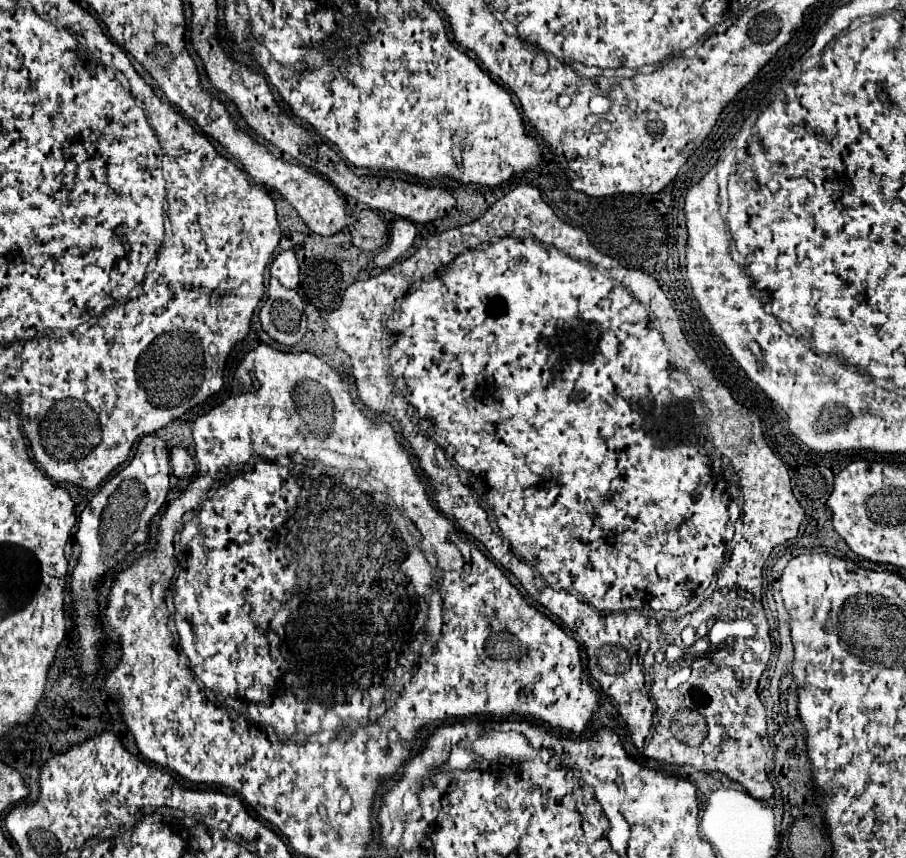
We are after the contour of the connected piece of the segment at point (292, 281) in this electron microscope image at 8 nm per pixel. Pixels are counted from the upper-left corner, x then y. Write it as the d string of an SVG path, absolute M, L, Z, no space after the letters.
M292 250L280 252L270 268L270 274L280 280L284 288L296 288L298 286L298 262Z

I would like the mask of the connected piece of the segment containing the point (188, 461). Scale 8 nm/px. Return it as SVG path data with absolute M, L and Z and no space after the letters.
M180 446L170 450L170 464L172 464L172 474L176 478L192 478L196 474L196 464L192 456Z

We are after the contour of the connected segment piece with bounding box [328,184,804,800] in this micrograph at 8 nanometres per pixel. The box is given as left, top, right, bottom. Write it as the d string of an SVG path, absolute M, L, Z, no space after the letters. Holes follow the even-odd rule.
M518 184L518 186L516 186L516 188L514 188L514 190L510 190L510 192L508 192L508 194L504 194L504 196L502 196L502 198L498 198L498 200L496 200L496 202L494 202L494 204L492 204L492 206L490 206L490 208L488 208L488 210L486 210L486 214L484 214L484 216L482 216L482 218L478 218L478 220L476 220L476 222L470 222L470 224L464 224L464 226L458 226L458 228L452 228L452 230L446 230L446 231L443 231L443 232L441 232L441 233L436 233L436 234L434 234L434 235L432 235L432 236L430 236L430 238L428 238L428 239L427 239L427 240L426 240L426 243L425 243L425 244L424 244L424 245L422 245L422 246L421 246L421 247L420 247L420 250L418 250L418 252L414 252L414 254L412 254L412 256L410 256L410 258L406 258L406 260L402 260L402 262L396 262L396 264L392 264L392 266L390 266L390 268L386 268L386 270L382 270L382 272L380 272L380 274L378 274L378 276L372 276L372 278L368 278L368 280L360 280L360 282L354 282L354 284L350 284L350 286L348 286L348 288L346 288L346 290L344 290L344 296L342 296L342 302L340 302L340 306L338 306L338 308L336 308L336 310L334 310L334 312L332 312L332 314L330 314L330 318L328 318L328 324L330 324L330 328L332 328L332 330L334 330L334 332L336 332L336 340L338 340L338 346L340 346L340 348L342 348L342 350L344 350L344 352L346 352L346 354L348 354L348 356L350 356L350 364L352 364L352 376L354 376L354 382L356 382L356 390L358 390L358 398L360 398L360 400L362 400L362 402L364 402L364 404L366 404L366 406L368 406L368 408L370 408L370 410L374 410L374 412L388 412L388 414L392 414L392 416L394 416L394 418L396 418L396 420L398 420L398 424L400 424L400 434L402 434L402 438L406 438L406 440L408 440L408 444L410 444L410 446L412 446L412 450L414 450L414 454L416 454L416 458L418 458L418 464L420 464L420 468L422 468L422 470L424 470L424 476L426 476L426 480L428 480L428 484L430 484L430 488L432 488L432 490L434 490L434 500L436 500L436 506L438 506L438 508L440 508L440 510L442 510L442 512L444 512L444 514L446 514L446 516L450 516L450 518L454 518L454 520L456 520L456 522L458 522L458 524L460 524L460 528L462 528L462 530L464 530L464 532L468 532L468 534L472 534L472 536L474 536L474 538L476 538L476 540L480 540L480 542L482 542L482 544L484 544L484 546L486 546L486 550L488 550L488 552L490 552L490 556L492 556L492 558L496 558L496 560L498 560L498 562L500 562L500 564L502 564L502 566L504 566L504 568L508 568L508 570L510 570L510 572L512 572L512 574L514 574L514 576L516 576L516 578L518 578L518 580L520 580L520 584L522 584L522 586L524 586L524 588L526 588L526 592L528 592L528 594L530 594L530 598L532 598L532 600L534 600L534 602L538 602L538 604L542 604L542 606L544 606L544 608L548 608L548 610L550 610L550 612L552 612L552 614L556 614L556 616L558 616L558 618L560 618L560 620L562 620L562 622L564 622L564 624L566 624L566 626L568 626L568 628L570 628L570 630L572 630L572 632L576 632L576 636L578 636L578 638L580 638L580 640L582 640L582 644L584 644L584 648L586 648L586 654L588 654L588 664L586 664L586 666L588 666L588 672L590 672L590 674L592 674L592 678L594 678L594 680L596 680L596 682L598 682L598 684L600 684L600 688L602 688L602 690L604 690L604 694L606 694L606 696L608 696L608 698L610 698L610 702L612 702L612 704L614 704L614 706L616 706L616 710L618 710L618 714L620 714L620 716L622 716L622 718L624 718L624 722L626 722L626 724L628 724L628 730L630 730L630 736L632 736L632 742L634 742L634 746L636 746L636 748L638 748L638 750L640 750L640 752L642 752L642 754L646 754L646 756L648 756L648 758L654 758L654 760L662 760L662 762L666 762L666 764L676 764L676 766L684 766L684 764L690 764L690 766L694 766L694 768L700 768L700 770L720 770L720 772L724 772L724 774L726 774L726 776L730 776L730 780L734 780L734 782L738 782L738 784L742 784L742 786L744 786L744 788L746 788L746 790L748 790L748 792L750 792L750 794L752 794L752 796L754 796L754 798L760 798L760 800L768 800L768 798L770 798L770 796L772 796L772 784L770 784L770 782L768 782L768 776L766 776L766 770L764 770L764 768L766 768L766 750L768 750L768 746L766 746L766 736L768 736L768 732L766 732L766 728L768 728L768 724L766 724L766 712L764 712L764 706L762 706L762 702L760 702L760 698L758 698L758 694L756 694L756 688L758 688L758 680L760 680L760 676L762 676L762 672L764 672L764 668L767 668L767 665L768 665L768 663L769 663L769 661L770 661L770 659L771 659L771 654L772 654L772 648L773 648L773 644L772 644L772 641L771 641L771 637L770 637L770 634L769 634L769 629L770 629L770 627L769 627L769 623L768 623L768 620L767 620L767 618L766 618L766 615L765 615L765 611L764 611L764 610L762 610L762 608L763 608L763 606L760 606L760 602L756 602L756 598L754 598L754 602L752 602L752 604L754 604L754 606L752 606L752 604L750 604L750 606L740 606L740 608L738 608L738 610L748 610L748 612L750 612L750 616L748 616L748 620L750 620L750 622L752 622L752 626L754 626L754 628L756 628L756 634L752 634L752 638L732 638L732 642L722 642L722 640L726 640L726 638L728 638L728 636L730 636L730 620L720 620L720 616L718 616L718 614L722 614L722 616L724 616L724 610L730 610L730 606L732 606L732 608L734 608L734 612L736 612L736 588L762 588L762 586L763 586L763 584L764 584L764 579L763 579L763 577L762 577L762 566L764 566L764 562L766 562L766 558L768 558L768 556L770 556L770 552L772 552L772 550L774 550L774 546L778 546L778 544L782 544L782 542L786 542L786 540L792 540L792 538L796 538L796 534L798 534L798 530L800 530L800 524L802 524L802 520L804 520L804 508L802 508L802 506L800 506L800 504L798 504L798 500L796 500L796 498L794 498L794 494L792 494L792 486L790 486L790 474L788 474L788 470L786 470L786 466L784 466L784 462L782 462L782 460L780 460L780 458L778 458L778 456L776 456L776 454L774 454L774 452L772 452L772 450L770 450L770 448L768 448L768 444L766 444L766 440L764 440L764 434L762 434L762 428L760 428L760 418L758 418L758 414L754 414L754 412L752 412L752 410L748 410L748 408L744 408L744 406L742 406L742 404L738 404L738 402L736 402L736 400L734 400L734 398L732 398L732 394L730 394L730 390L728 390L728 388L726 388L726 386L724 386L724 384L722 384L722 382L720 382L720 380L716 380L716 376L714 376L714 372L712 372L712 370L710 370L710 368L708 368L708 366L706 366L706 364L704 364L704 362L702 362L702 360L700 360L700 358L698 358L698 356L696 356L696 352L694 352L694 349L693 349L693 348L692 348L692 347L691 347L691 346L690 346L690 345L689 345L689 344L688 344L688 342L687 342L687 340L686 340L686 338L685 338L685 336L684 336L684 333L683 333L683 331L682 331L682 329L681 329L681 326L680 326L680 323L679 323L679 320L678 320L678 317L677 317L677 314L676 314L676 311L675 311L675 310L674 310L674 308L673 308L673 306L672 306L672 303L671 303L671 302L670 302L670 300L668 300L668 298L667 298L667 296L666 296L666 294L664 294L664 292L663 292L663 290L662 290L662 289L661 289L661 288L660 288L660 286L658 286L658 284L656 284L656 280L654 280L654 278L650 278L650 276L648 276L648 274L646 274L646 272L642 272L642 271L641 271L641 270L638 270L638 269L634 269L634 268L627 268L627 267L625 267L625 266L620 266L620 264L618 264L618 260L616 260L616 259L615 259L615 258L612 258L612 257L610 257L610 256L607 256L607 257L606 257L606 256L604 256L604 254L602 254L602 252L598 252L598 250L596 250L596 248L594 248L594 246L590 246L590 256L588 256L588 236L586 236L586 232L584 232L584 230L580 230L580 228L574 228L574 226L570 226L570 224L566 224L566 222L564 222L564 220L562 220L562 218L558 218L558 216L556 216L556 212L554 212L554 210L552 210L552 208L550 208L550 204L546 204L546 202L544 202L544 198L542 198L542 194L540 194L540 192L538 192L538 188L534 188L534 186L530 186L530 184ZM516 226L518 226L518 228L524 228L524 230L530 230L530 232L532 232L532 234L534 234L534 238L536 238L536 240L538 240L538 242L536 242L536 240L534 240L534 238L532 238L532 236L524 236L524 238L514 238L514 236L508 236L508 234L512 234L512 232L514 232L514 228L516 228ZM482 242L490 242L490 244L488 244L488 246L486 246L486 248L476 248L476 250L468 250L468 252L464 252L464 250L466 250L466 248L474 248L474 246L476 246L476 244L482 244ZM600 268L606 268L606 270L607 270L607 274L600 274ZM420 278L428 278L428 280L424 280L424 282L422 282L422 284L418 284L418 286L416 286L416 290L410 290L410 288L412 288L412 286L414 286L414 284L416 284L416 282L420 282ZM391 336L392 336L392 344L390 344L390 346L388 346L388 360L390 360L390 368L392 368L392 376L390 376L390 374L388 374L388 362L386 362L386 356L384 356L384 352L382 352L382 340L383 340L383 339L384 339L384 338L388 338L388 337L391 337ZM670 388L687 388L687 392L693 392L693 400L688 400L688 398L678 398L678 396L676 396L676 394L672 394L672 390L670 390ZM402 396L404 396L404 398L406 398L406 402L408 402L408 404L412 404L412 406L414 406L414 410L416 410L416 414L414 414L414 416L416 416L416 420L414 420L414 418L412 418L412 414L410 414L410 406L408 406L408 404L406 404L406 402L402 402L402 400L404 400L404 398L402 398ZM704 406L706 406L706 408L708 408L708 410L710 410L710 414L712 414L712 420L720 420L720 424L722 424L722 434L724 434L724 454L728 454L728 456L734 456L734 460L738 460L738 476L740 476L740 484L738 484L738 480L737 480L737 479L736 479L736 478L735 478L735 474L732 474L732 470L730 470L730 466L728 466L728 458L724 458L724 456L722 456L722 454L720 454L720 452L718 452L718 450L716 450L716 476L714 476L714 442L712 442L712 436L710 436L710 428L708 428L708 422L710 422L710 418L688 418L688 416L708 416L708 410L706 410L706 408L704 408ZM444 452L448 452L448 454L450 454L450 456L452 456L452 460L454 460L454 462L456 462L456 466L458 466L458 468L462 468L462 470L464 470L464 472L466 472L466 474L468 474L468 482L470 482L470 488L472 488L472 492L470 492L470 488L468 488L468 486L466 486L466 484L464 484L464 482L462 482L462 480L460 480L460 476L458 476L458 470L456 470L456 466L454 466L454 462L452 462L452 460L450 460L450 458L448 458L448 456L446 456L446 454L444 454ZM743 508L744 508L744 516L742 516L742 522L744 522L744 528L742 528L742 540L740 540L740 542L738 542L738 544L736 544L736 548L735 548L735 545L727 545L727 544L728 544L728 542L729 542L729 541L730 541L730 540L732 540L732 538L733 538L733 536L734 536L734 532L735 532L735 527L734 527L734 522L736 522L736 520L738 520L738 516L740 516L740 512L741 512L741 514L742 514L742 513L743 513ZM510 546L512 546L512 550L514 550L514 552L516 552L516 554L518 554L518 556L522 556L522 558L524 558L524 560L526 560L526 562L528 562L528 564L532 564L532 566L534 566L534 570L536 570L536 572L538 572L538 574L540 574L540 576L542 576L542 578L544 578L544 580L546 580L546 582L548 582L548 584L550 584L550 586L548 586L548 584L546 584L546 582L544 582L544 580L542 580L542 578L540 578L540 576L538 576L538 574L536 574L536 572L534 572L534 570L532 570L532 566L528 566L528 564L526 564L526 562L524 562L524 560L522 560L522 558L518 558L518 556L516 556L516 554L514 554L514 552L512 552L512 550L510 550ZM726 552L729 552L729 553L730 553L730 555L731 555L731 553L732 553L732 556L730 556L730 560L728 560L728 562L726 562ZM714 576L717 576L717 577L718 577L718 580L717 580L717 585L716 585L716 588L715 588L715 590L714 590L714 592L713 592L713 594L712 594L712 595L711 595L711 596L710 596L710 597L709 597L709 598L708 598L708 599L705 599L705 600L703 600L703 601L702 601L702 602L700 602L700 597L699 597L699 596L700 596L700 594L702 594L702 592L704 592L704 590L706 590L706 588L708 588L708 586L710 586L710 582L712 582L712 578L714 578ZM574 594L578 594L578 596L582 596L582 600L584 600L584 602L588 602L588 604L590 604L590 606L580 606L580 600L578 600L578 598L576 598L576 596L574 596ZM688 602L690 602L690 603L689 603L689 604L690 604L690 607L696 607L696 609L695 609L695 610L694 610L694 611L692 611L692 612L690 612L690 613L688 613L688 614L686 614L686 615L684 615L684 616L682 616L682 617L680 617L680 618L677 618L677 619L672 619L672 618L671 618L671 617L666 617L666 618L664 618L664 620L663 620L663 621L662 621L662 623L661 623L661 625L660 625L660 622L659 622L659 621L658 621L658 626L660 626L660 628L664 628L664 624L668 624L668 622L670 622L670 620L672 620L672 622L678 622L678 620L688 620L688 622L678 622L678 632L680 632L680 633L681 633L681 632L682 632L682 630L683 630L683 629L684 629L684 628L685 628L685 627L688 627L688 626L689 626L689 627L691 627L691 628L693 628L693 629L694 629L694 630L695 630L695 633L696 633L696 640L697 640L697 641L698 641L698 640L699 640L699 637L701 637L701 638L704 638L704 639L706 639L706 640L707 640L707 641L708 641L708 644L716 644L716 642L720 642L720 646L718 646L718 644L716 644L716 646L709 646L709 647L712 647L712 648L713 648L713 649L717 649L717 652L716 652L716 654L713 654L713 652L712 652L712 654L708 654L708 656L702 656L702 657L701 657L701 658L698 658L698 660L696 660L696 666L688 666L688 678L686 678L686 674L676 674L676 672L672 672L672 670L670 670L670 676L668 676L668 672L666 672L666 670L668 670L668 668L670 668L670 664L668 664L668 662L666 662L666 660L664 660L664 654L665 654L665 649L666 649L666 648L664 648L664 644L662 644L662 640L656 640L656 638L652 638L652 630L656 630L656 632L658 632L658 626L656 626L656 622L654 622L654 620L652 620L652 617L646 617L646 616L642 616L642 614L638 614L638 611L637 611L637 610L635 610L635 609L630 609L630 608L680 608L680 606L686 606L686 604L688 604ZM608 646L620 646L620 650L628 650L628 654L632 654L632 662L628 662L628 674L604 674L604 672L606 672L606 668L604 668L604 654L598 654L598 650L606 650L606 648L608 648ZM678 710L692 710L692 714L700 714L700 726L696 726L696 734L688 734L688 738L684 738L684 736L682 736L682 734L680 734L680 730L676 730L676 718L678 718Z

